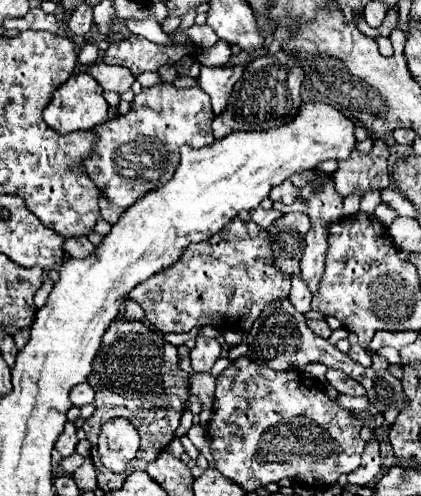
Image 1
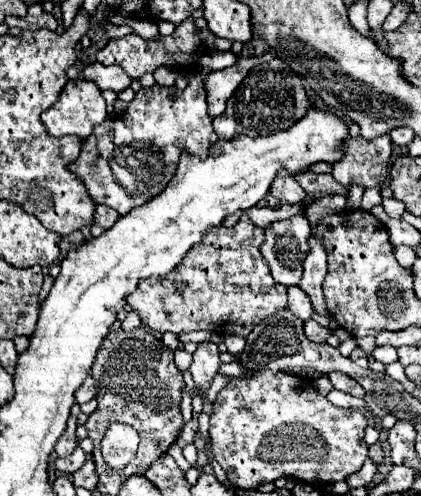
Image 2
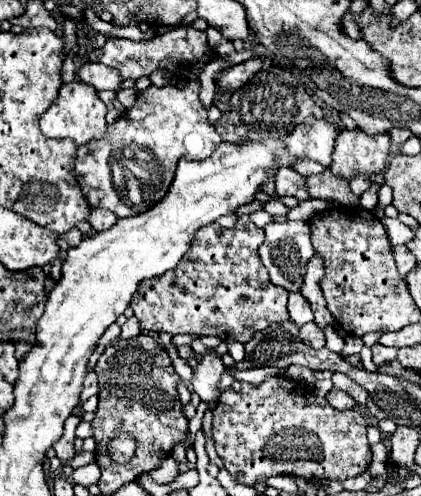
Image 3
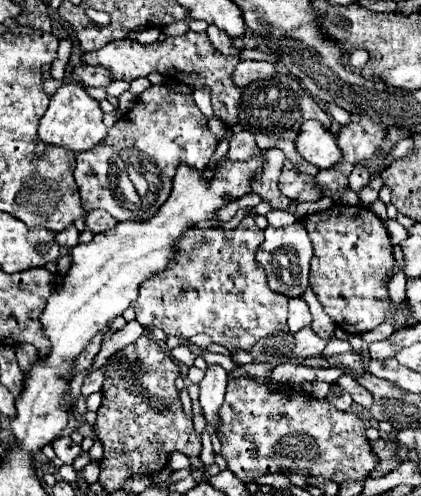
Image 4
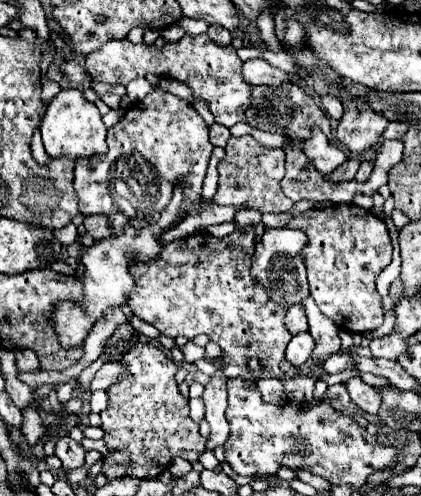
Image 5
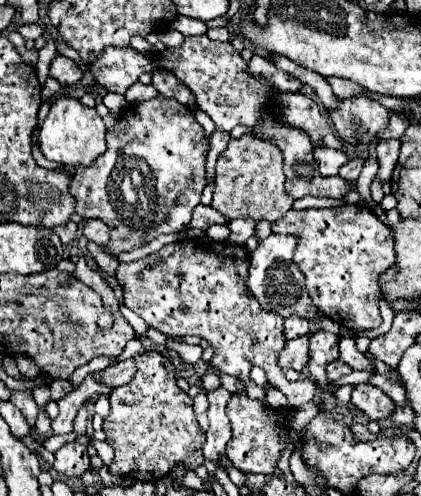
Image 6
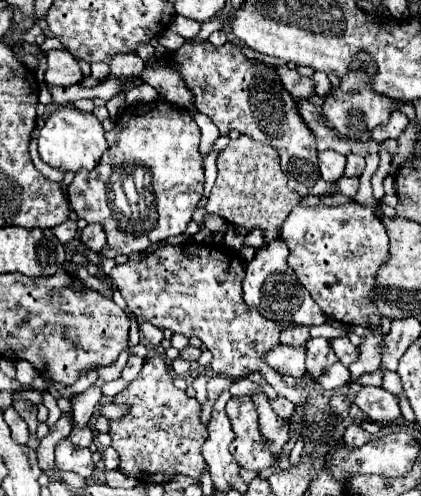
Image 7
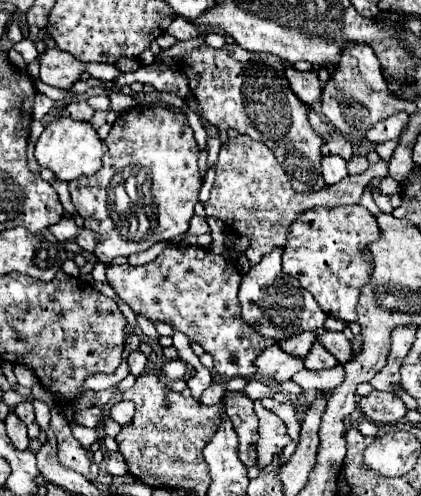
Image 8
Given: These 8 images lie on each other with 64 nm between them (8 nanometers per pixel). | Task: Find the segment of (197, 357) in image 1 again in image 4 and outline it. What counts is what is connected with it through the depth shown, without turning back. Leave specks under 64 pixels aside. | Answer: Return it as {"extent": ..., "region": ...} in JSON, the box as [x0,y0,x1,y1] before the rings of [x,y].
{"extent":[200,366,228,436],"region":[[[208,366],[204,380],[200,382],[200,404],[204,408],[206,422],[214,428],[214,434],[218,436],[220,428],[220,406],[224,402],[224,392],[226,392],[226,380],[228,372],[220,366]]]}

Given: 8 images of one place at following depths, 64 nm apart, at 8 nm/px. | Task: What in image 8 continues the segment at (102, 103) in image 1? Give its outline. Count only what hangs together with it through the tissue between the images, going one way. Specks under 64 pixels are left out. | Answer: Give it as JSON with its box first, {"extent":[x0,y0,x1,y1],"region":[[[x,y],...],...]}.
{"extent":[36,118,106,182],"region":[[[56,118],[44,128],[36,142],[36,160],[42,168],[54,172],[56,180],[72,182],[80,176],[94,176],[102,168],[102,156],[106,154],[104,142],[98,138],[96,130],[88,122],[78,122],[72,118]]]}

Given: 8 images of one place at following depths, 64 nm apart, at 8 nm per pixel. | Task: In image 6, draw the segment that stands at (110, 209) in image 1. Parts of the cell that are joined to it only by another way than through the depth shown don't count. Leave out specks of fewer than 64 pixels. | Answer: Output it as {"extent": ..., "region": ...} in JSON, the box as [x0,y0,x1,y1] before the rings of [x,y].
{"extent":[82,220,108,246],"region":[[[88,220],[82,234],[86,236],[86,240],[104,246],[108,242],[108,226],[102,224],[102,220]]]}

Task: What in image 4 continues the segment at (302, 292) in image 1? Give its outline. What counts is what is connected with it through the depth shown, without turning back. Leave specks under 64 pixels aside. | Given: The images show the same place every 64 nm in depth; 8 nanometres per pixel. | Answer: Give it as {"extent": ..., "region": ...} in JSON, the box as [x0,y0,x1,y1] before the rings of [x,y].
{"extent":[288,298,312,332],"region":[[[296,298],[296,300],[290,300],[290,308],[288,308],[288,328],[292,332],[298,332],[300,328],[308,326],[312,320],[310,312],[308,312],[308,306],[304,304],[302,298]]]}

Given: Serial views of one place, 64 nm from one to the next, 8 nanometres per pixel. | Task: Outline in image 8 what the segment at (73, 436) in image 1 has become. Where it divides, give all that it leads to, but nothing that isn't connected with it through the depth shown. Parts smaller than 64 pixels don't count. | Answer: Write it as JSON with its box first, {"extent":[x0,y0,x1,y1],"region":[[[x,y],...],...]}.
{"extent":[54,426,100,480],"region":[[[58,426],[58,428],[54,428],[54,434],[56,434],[56,442],[58,442],[58,460],[60,460],[60,464],[80,472],[88,480],[96,480],[100,468],[94,464],[92,452],[84,450],[76,442],[76,438],[72,436],[70,426]]]}

